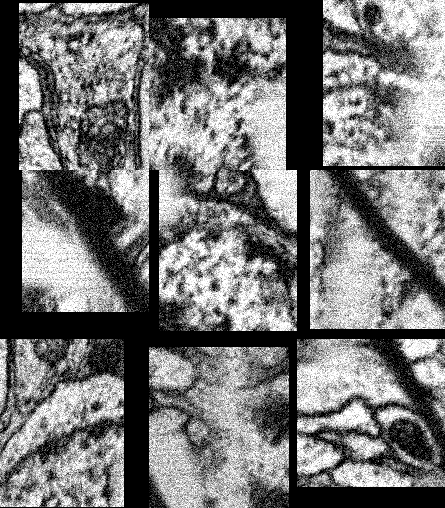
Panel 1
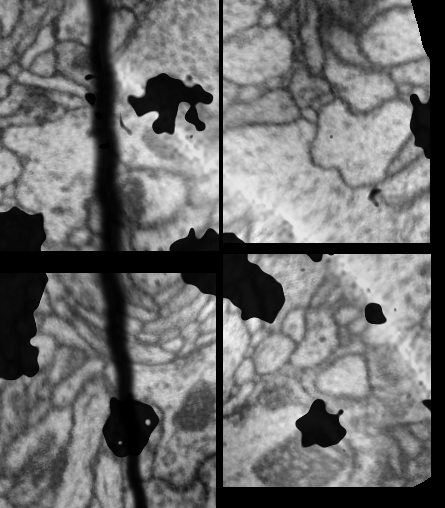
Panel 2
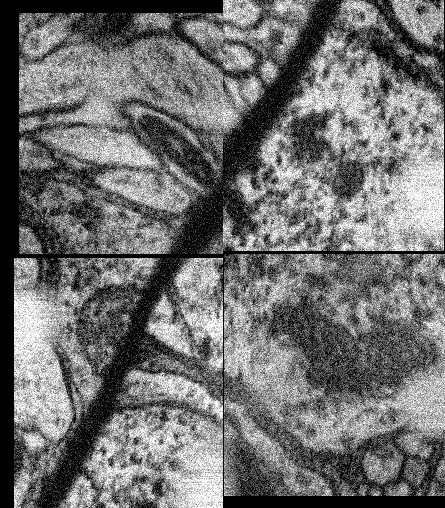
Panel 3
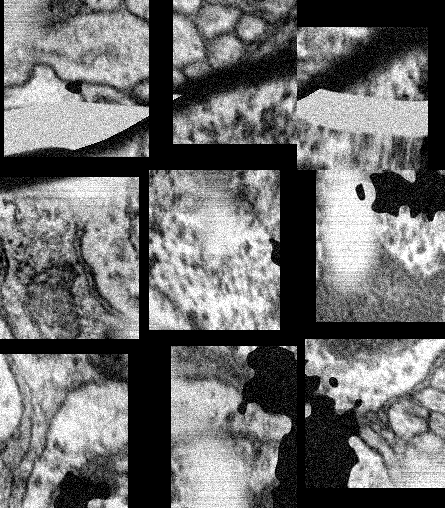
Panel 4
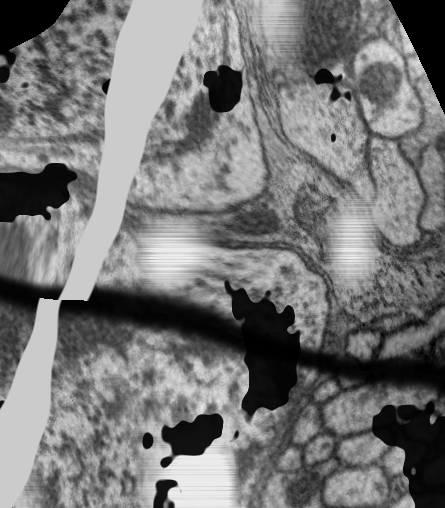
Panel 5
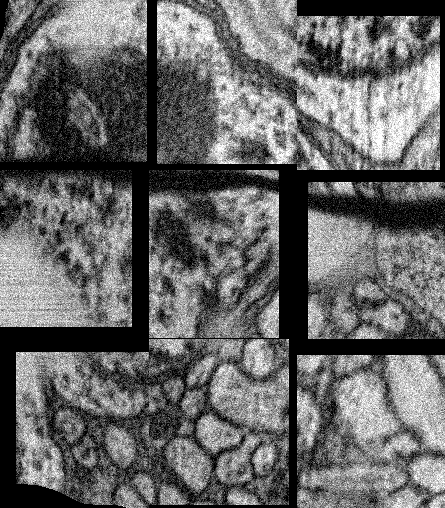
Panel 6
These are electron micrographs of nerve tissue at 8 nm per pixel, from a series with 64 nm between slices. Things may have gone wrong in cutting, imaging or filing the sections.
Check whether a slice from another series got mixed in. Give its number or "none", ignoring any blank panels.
2

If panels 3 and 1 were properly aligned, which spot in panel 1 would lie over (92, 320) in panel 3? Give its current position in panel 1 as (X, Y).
(88, 136)

